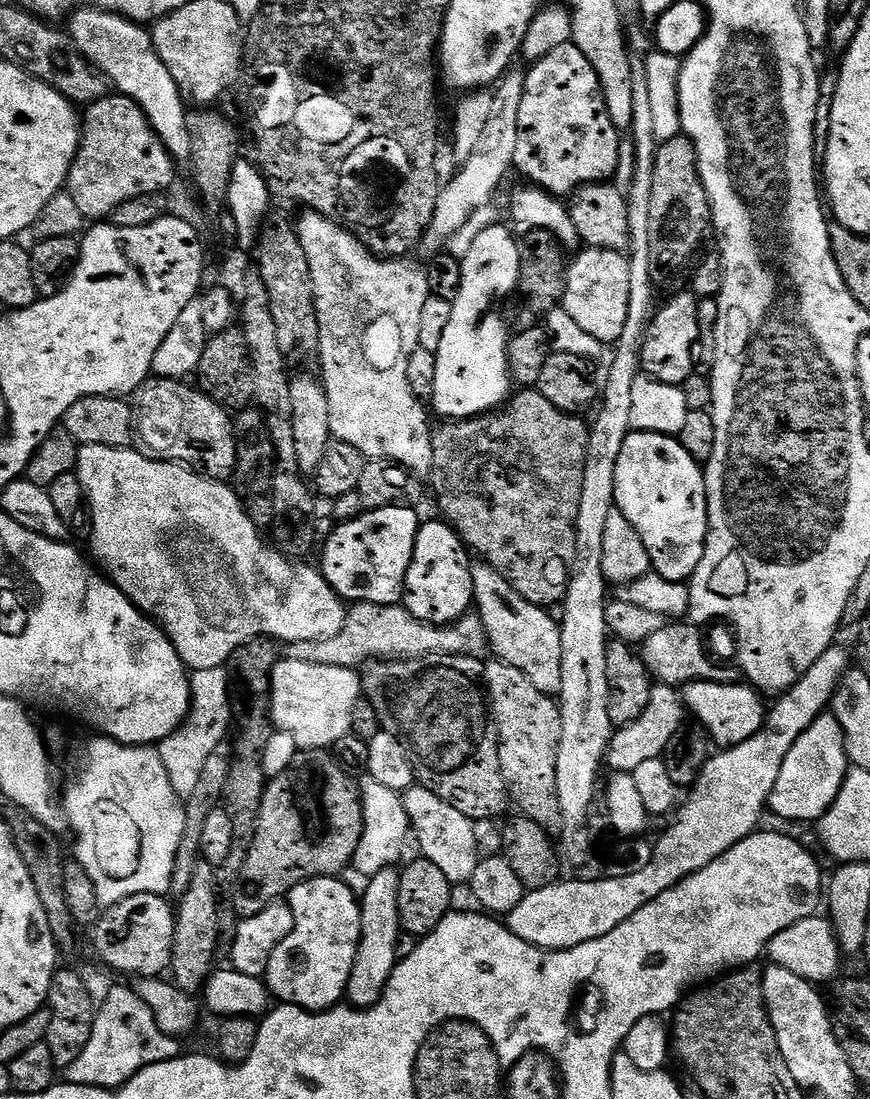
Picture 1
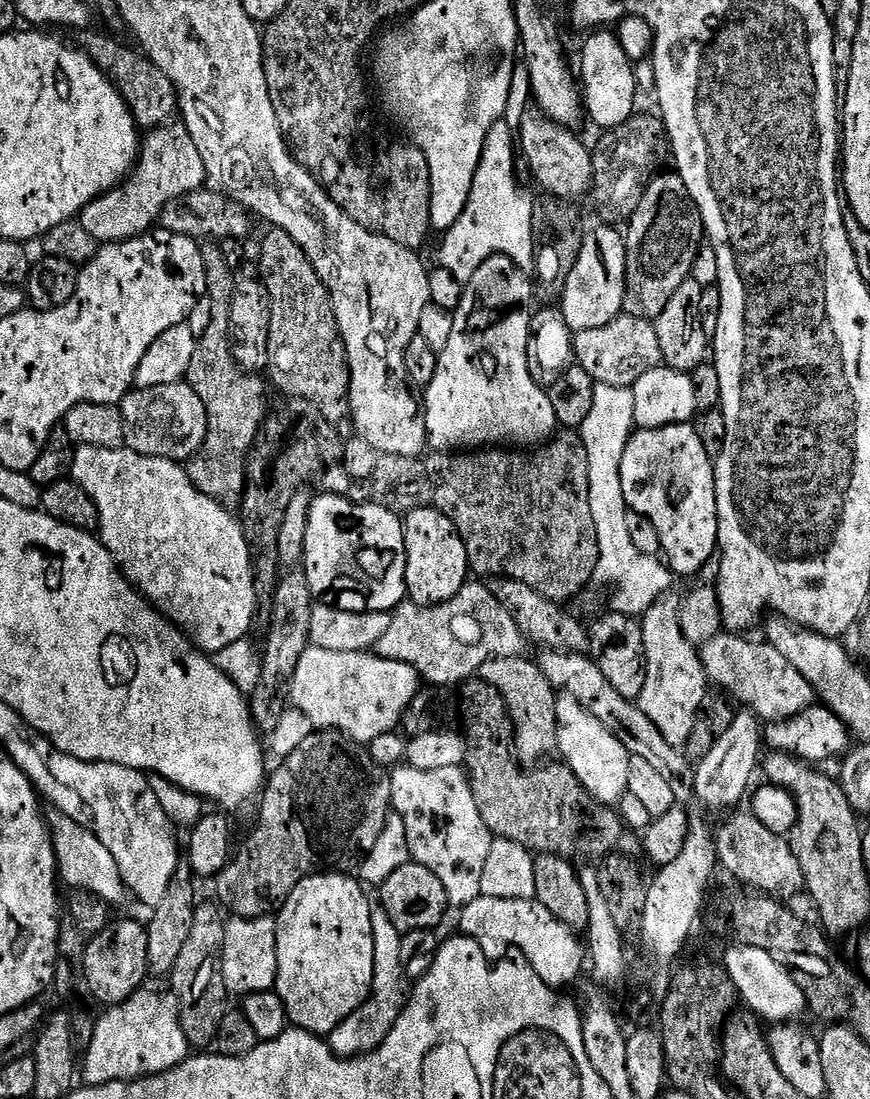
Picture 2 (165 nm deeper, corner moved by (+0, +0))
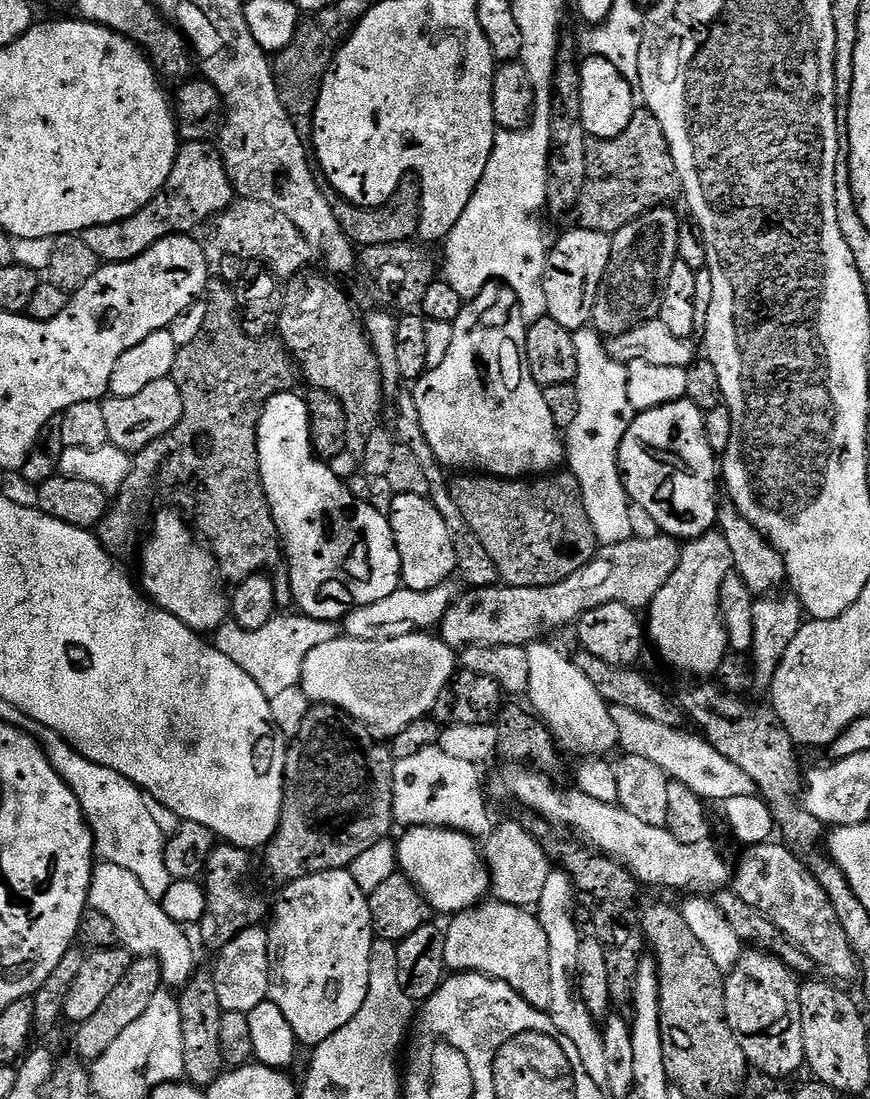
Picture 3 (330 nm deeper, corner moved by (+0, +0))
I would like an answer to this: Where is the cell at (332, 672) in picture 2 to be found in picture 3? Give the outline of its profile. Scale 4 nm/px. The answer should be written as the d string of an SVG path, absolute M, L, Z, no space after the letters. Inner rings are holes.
M411 632L409 636L390 638L386 642L337 638L322 642L322 646L310 650L302 666L299 687L303 688L312 704L333 704L348 716L353 716L377 733L385 732L385 737L391 738L397 736L406 726L410 726L410 722L423 720L431 713L442 690L452 683L452 677L457 671L457 653L436 634Z

